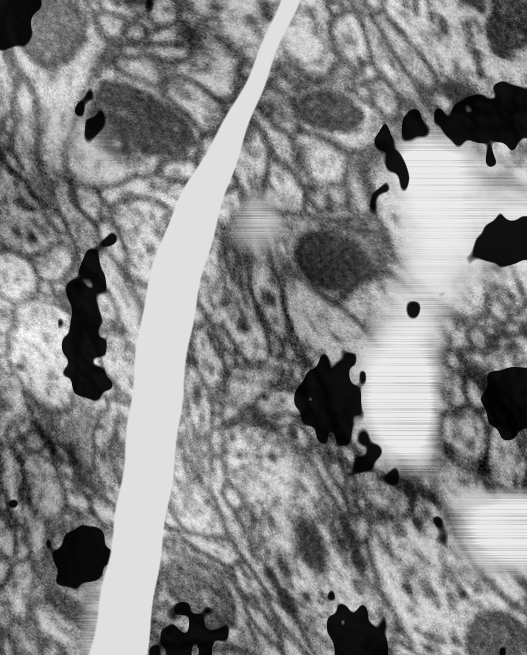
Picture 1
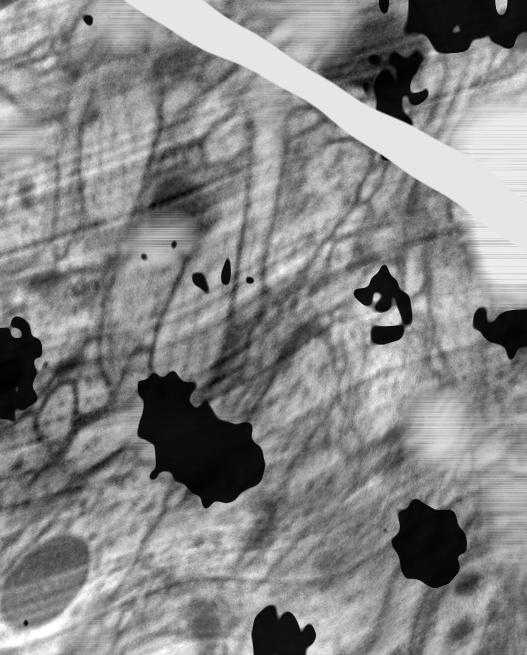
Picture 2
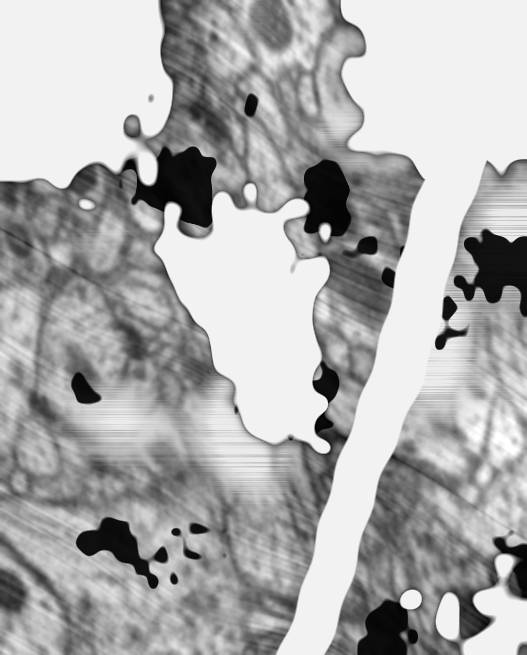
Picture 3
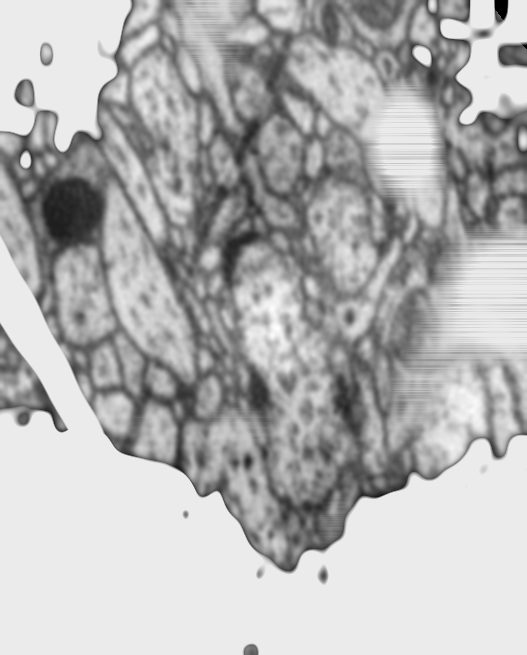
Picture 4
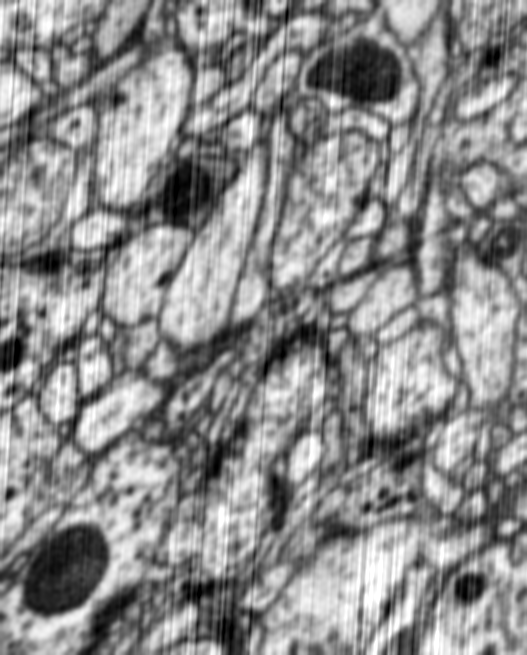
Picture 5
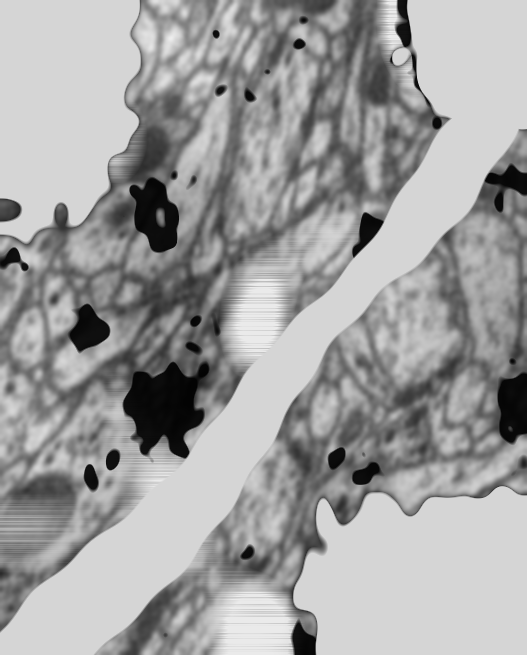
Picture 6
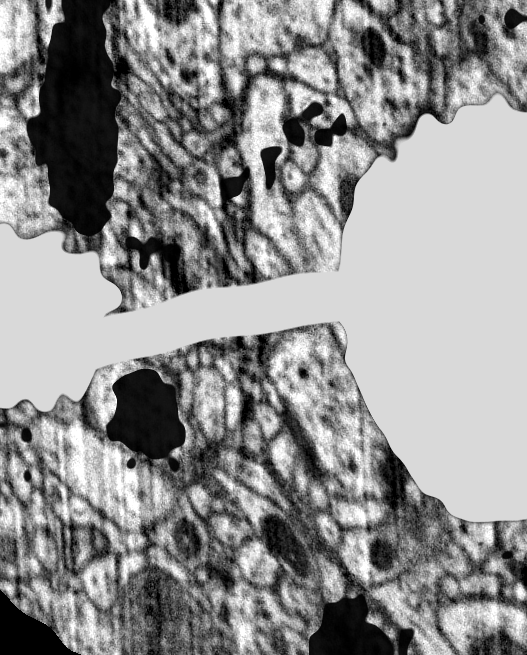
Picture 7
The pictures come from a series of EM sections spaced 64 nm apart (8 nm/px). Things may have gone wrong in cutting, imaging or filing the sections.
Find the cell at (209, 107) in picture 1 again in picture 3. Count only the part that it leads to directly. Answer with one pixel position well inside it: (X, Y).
(254, 88)

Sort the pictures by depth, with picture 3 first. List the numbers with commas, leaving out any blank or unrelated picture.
3, 7, 6, 5, 2, 4, 1

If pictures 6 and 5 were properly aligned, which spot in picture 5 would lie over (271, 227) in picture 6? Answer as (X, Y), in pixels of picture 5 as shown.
(316, 280)

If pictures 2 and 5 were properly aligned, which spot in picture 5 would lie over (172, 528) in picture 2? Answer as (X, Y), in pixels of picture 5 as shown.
(188, 522)

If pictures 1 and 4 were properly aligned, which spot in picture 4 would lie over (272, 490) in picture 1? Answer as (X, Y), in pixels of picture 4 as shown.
(276, 317)

